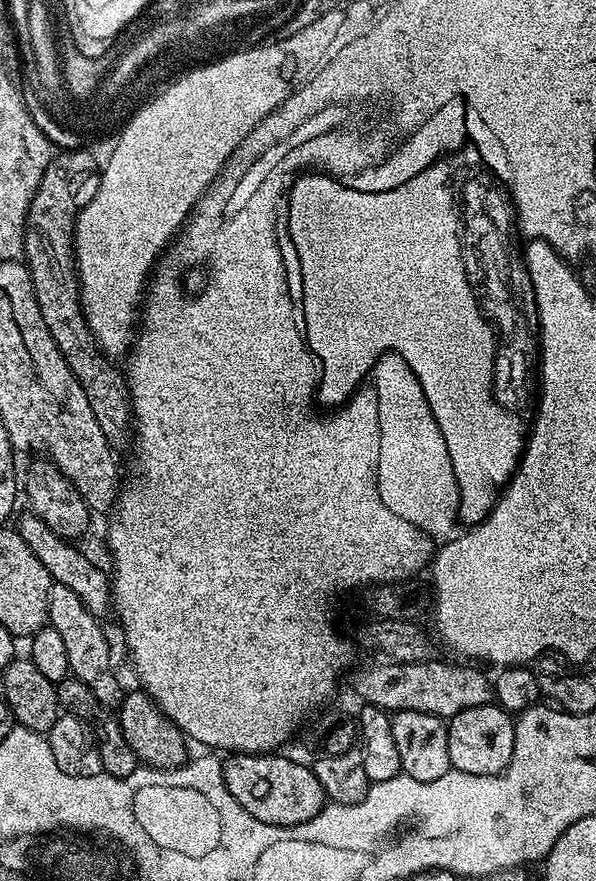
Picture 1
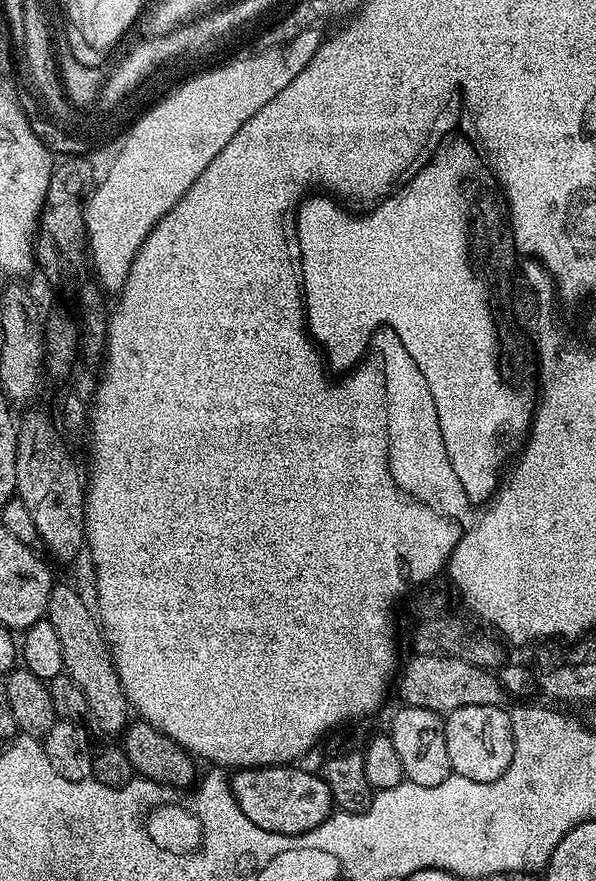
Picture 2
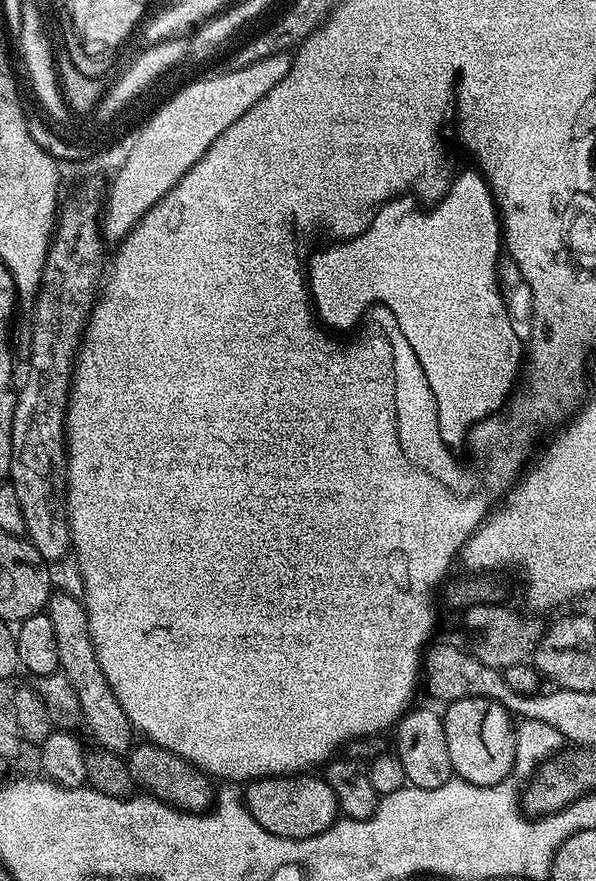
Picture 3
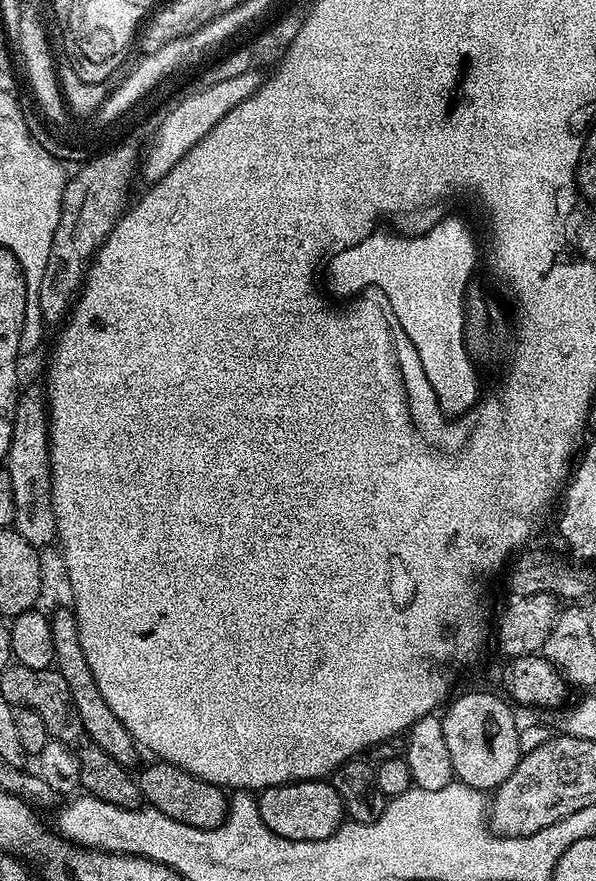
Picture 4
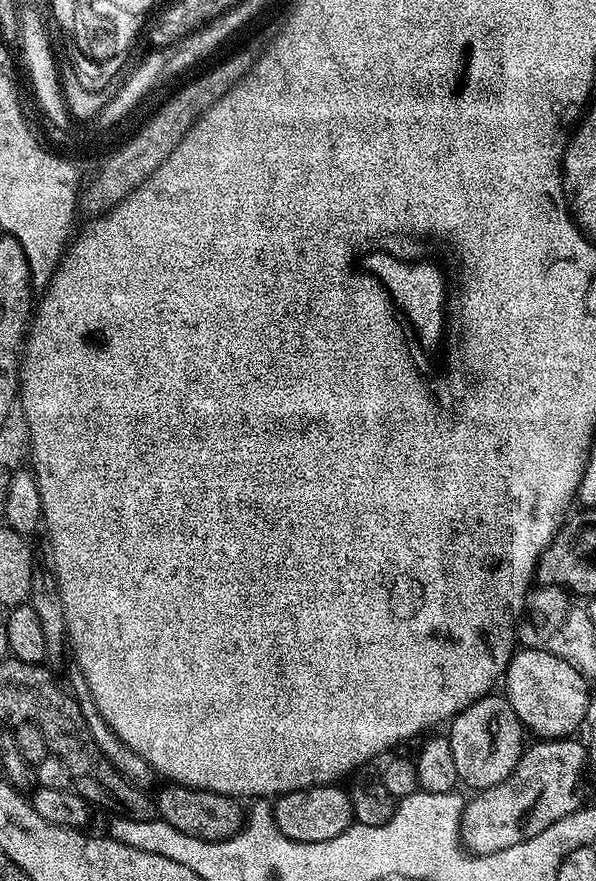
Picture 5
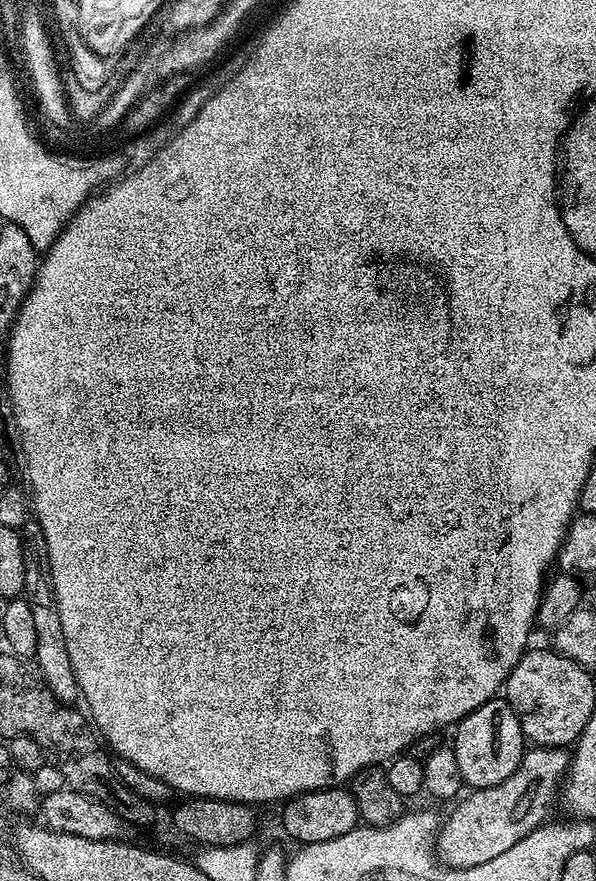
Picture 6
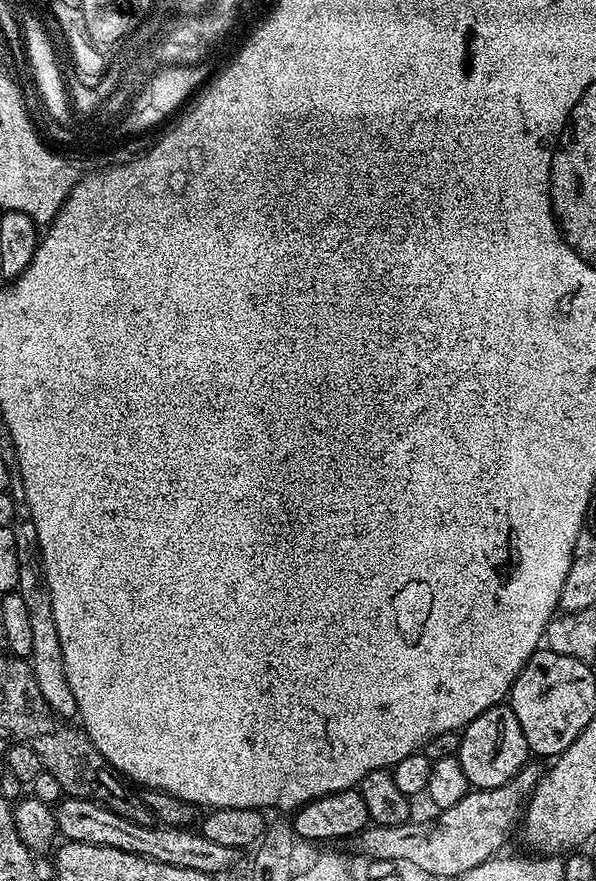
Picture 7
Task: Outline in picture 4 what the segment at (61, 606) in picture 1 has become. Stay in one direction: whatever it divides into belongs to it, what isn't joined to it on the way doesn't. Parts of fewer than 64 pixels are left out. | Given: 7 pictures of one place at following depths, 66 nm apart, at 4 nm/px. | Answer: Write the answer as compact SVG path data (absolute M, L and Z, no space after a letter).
M64 606L56 613L51 613L50 619L56 651L54 668L62 674L62 678L66 678L68 693L72 695L72 701L78 710L78 718L82 718L82 726L86 726L86 734L90 734L90 738L98 742L98 746L102 746L102 750L106 750L106 754L110 754L114 762L118 762L129 770L135 769L137 767L136 752L138 753L136 739L130 734L130 730L126 730L126 726L122 726L122 722L118 722L114 710L106 706L106 698L102 698L102 690L98 690L94 682L94 674L90 674L90 662L86 662L86 654L82 654L82 641L78 639L78 622L75 612L71 607Z

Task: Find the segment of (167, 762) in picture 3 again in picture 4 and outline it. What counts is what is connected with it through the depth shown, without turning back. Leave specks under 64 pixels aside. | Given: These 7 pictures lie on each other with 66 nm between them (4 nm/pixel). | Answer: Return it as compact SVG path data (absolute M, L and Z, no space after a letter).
M151 763L144 769L141 767L138 772L140 795L151 807L166 814L166 818L174 818L174 822L182 822L198 830L210 830L224 824L230 803L229 793L225 789L183 772L173 764Z

